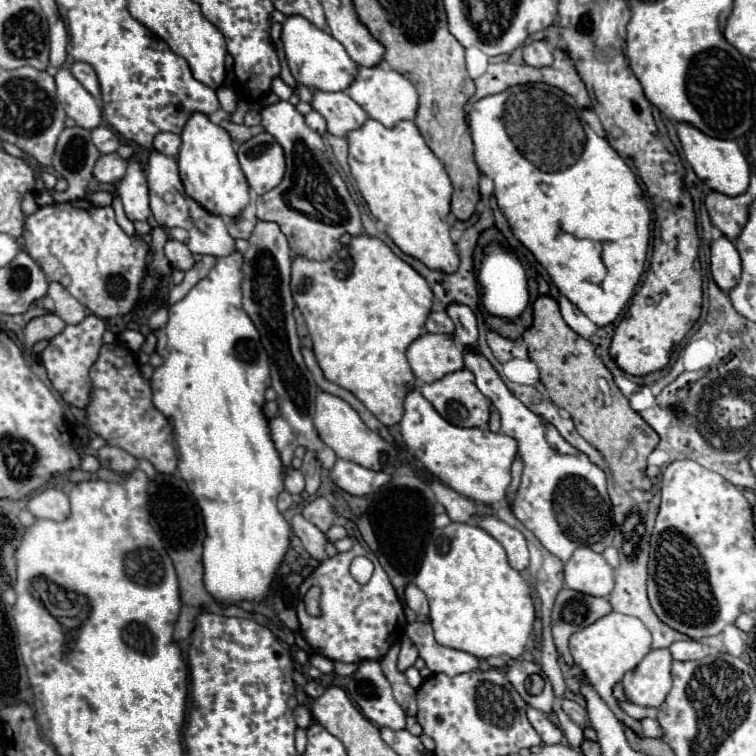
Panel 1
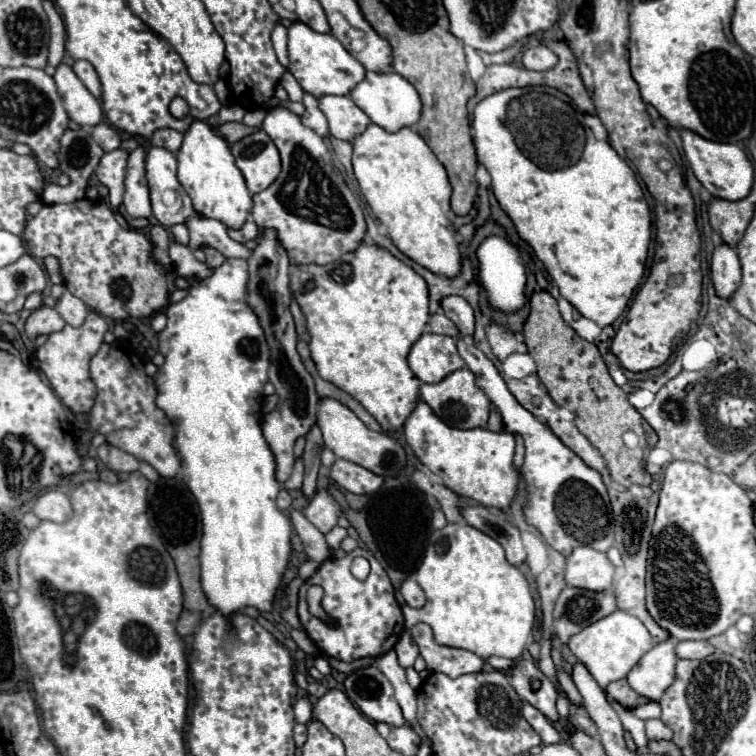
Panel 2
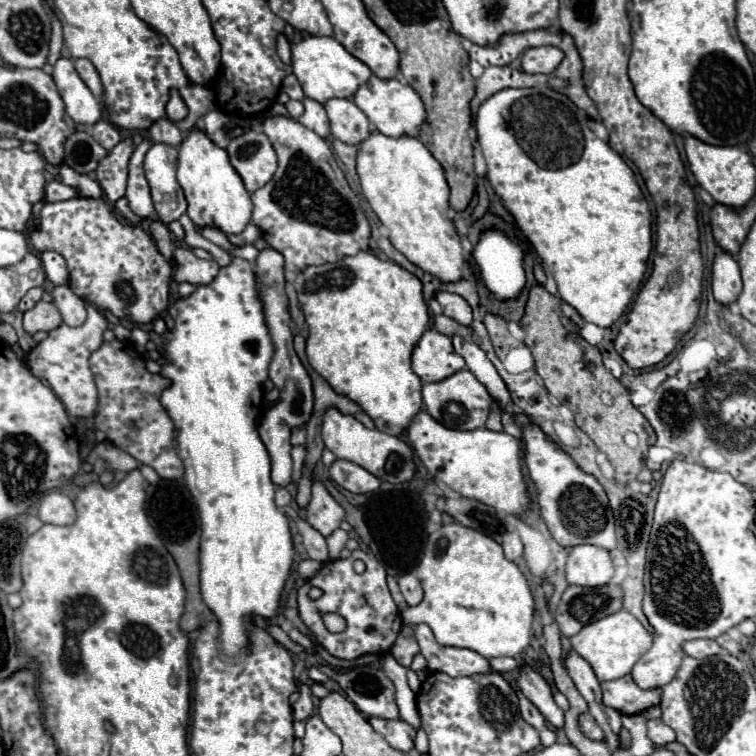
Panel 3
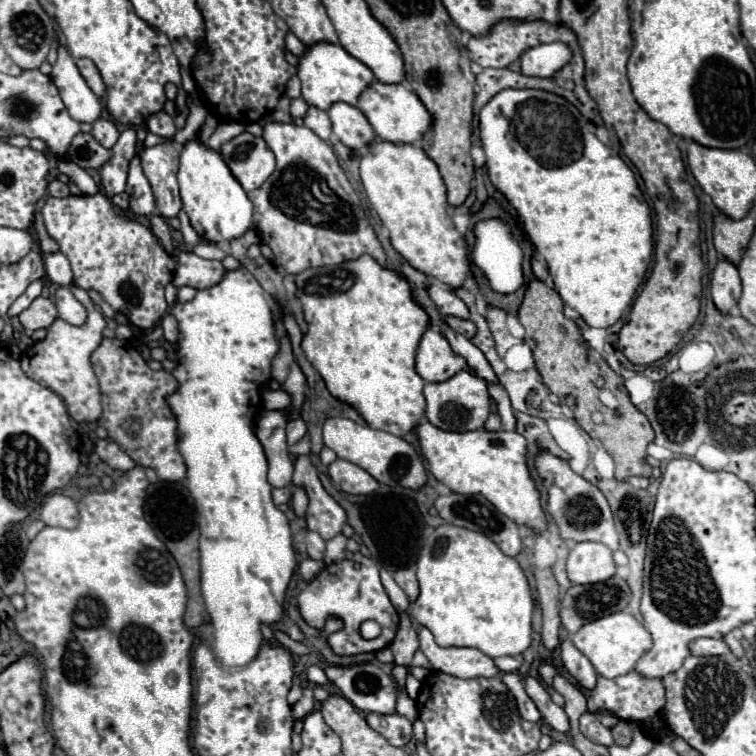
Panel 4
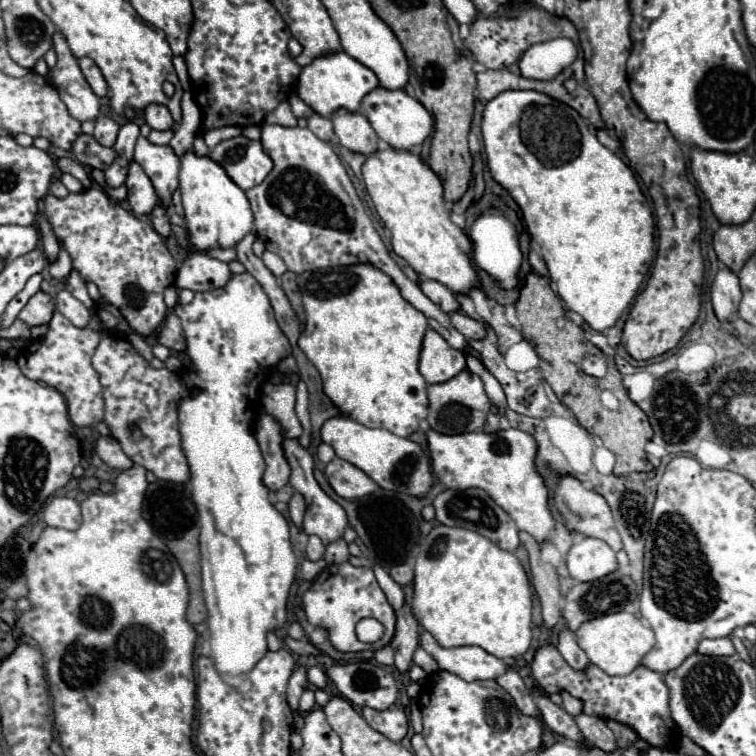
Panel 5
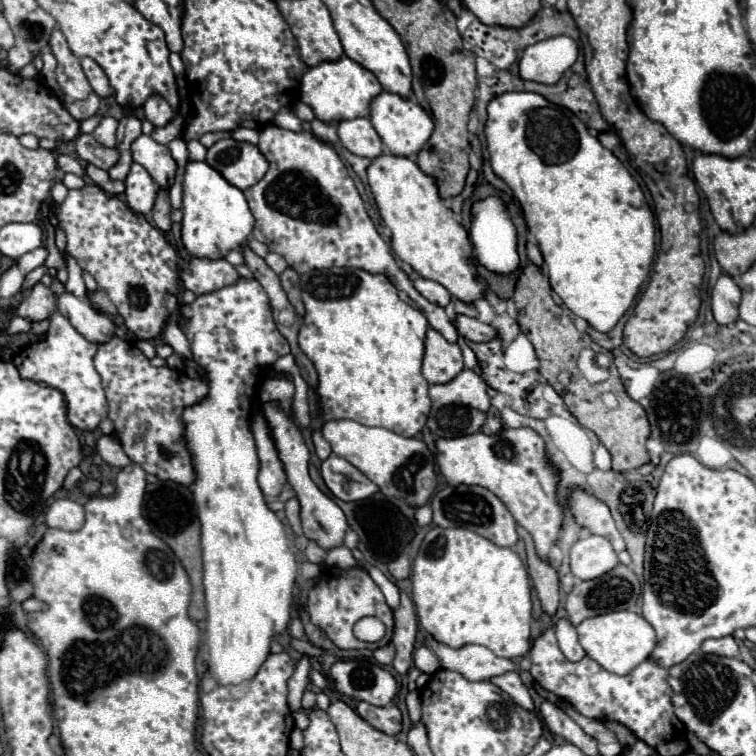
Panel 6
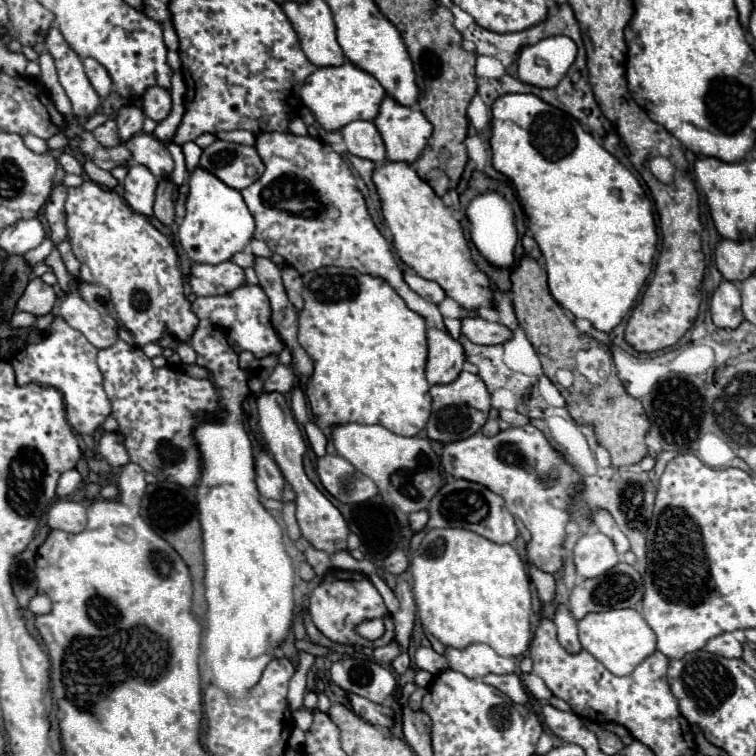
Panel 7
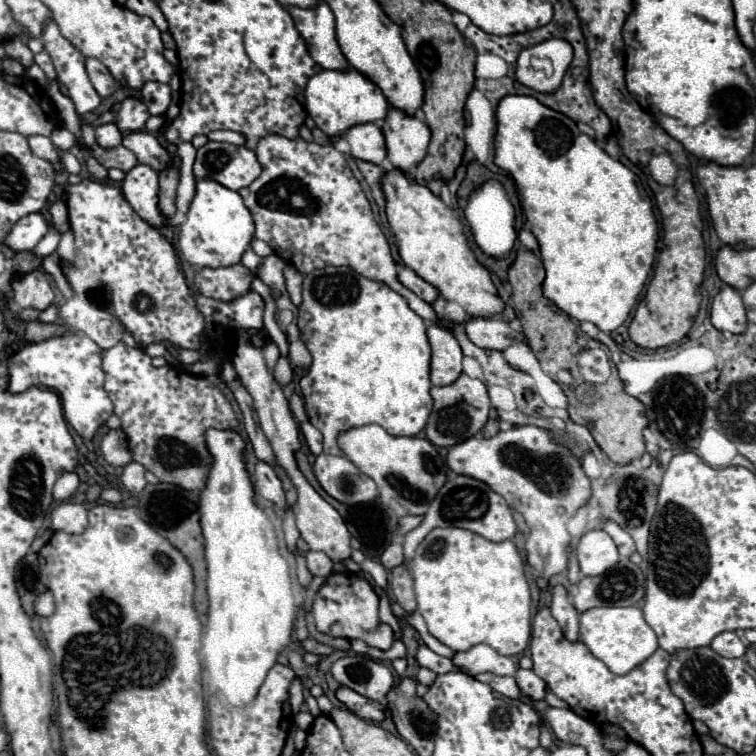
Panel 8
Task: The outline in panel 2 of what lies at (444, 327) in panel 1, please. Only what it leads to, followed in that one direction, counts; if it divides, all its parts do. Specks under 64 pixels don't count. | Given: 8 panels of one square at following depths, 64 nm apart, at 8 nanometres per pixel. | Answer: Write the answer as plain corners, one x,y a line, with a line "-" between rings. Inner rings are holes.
434,314
430,316
430,324
428,324
428,330
434,332
434,334
446,334
446,336
460,336
460,330
456,328
456,324
444,316
444,314

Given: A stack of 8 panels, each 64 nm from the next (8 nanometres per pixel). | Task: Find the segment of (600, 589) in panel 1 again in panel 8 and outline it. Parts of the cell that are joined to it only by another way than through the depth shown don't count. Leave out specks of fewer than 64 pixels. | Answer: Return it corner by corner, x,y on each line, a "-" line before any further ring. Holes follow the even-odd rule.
604,530
586,532
578,542
576,554
578,554
580,568
586,576
604,574
620,560
618,546

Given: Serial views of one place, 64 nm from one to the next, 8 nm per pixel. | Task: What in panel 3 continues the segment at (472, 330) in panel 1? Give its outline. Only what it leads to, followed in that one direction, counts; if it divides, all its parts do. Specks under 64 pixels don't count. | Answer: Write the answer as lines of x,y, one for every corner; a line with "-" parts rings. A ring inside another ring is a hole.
436,292
436,300
442,306
444,316
450,316
464,326
472,324
472,308
462,296
456,296
450,292

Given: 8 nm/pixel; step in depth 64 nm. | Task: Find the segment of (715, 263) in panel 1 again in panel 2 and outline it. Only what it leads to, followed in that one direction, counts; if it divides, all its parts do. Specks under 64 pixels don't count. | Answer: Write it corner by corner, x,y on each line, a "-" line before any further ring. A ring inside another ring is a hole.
722,244
712,254
712,284
720,298
730,298
736,288
740,288
740,260
734,248

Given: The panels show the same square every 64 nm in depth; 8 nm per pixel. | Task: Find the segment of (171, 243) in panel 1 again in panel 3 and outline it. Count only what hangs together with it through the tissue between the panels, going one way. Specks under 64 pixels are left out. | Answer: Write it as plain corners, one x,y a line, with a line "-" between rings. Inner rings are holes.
176,248
174,250
174,262
176,262
176,272
174,272
174,282
190,282
190,284
210,284
216,278
216,272
220,266
212,260
200,260
194,256
190,248

